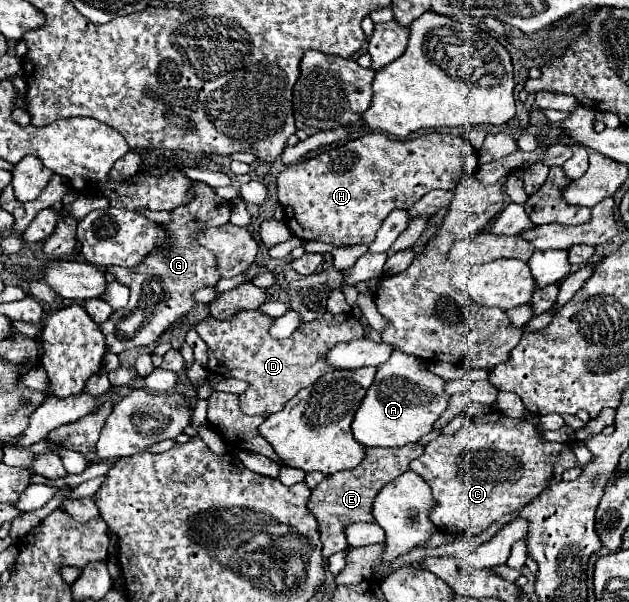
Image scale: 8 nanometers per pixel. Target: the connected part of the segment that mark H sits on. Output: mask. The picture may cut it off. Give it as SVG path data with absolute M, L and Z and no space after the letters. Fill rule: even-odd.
M367 133L363 137L357 137L353 141L345 141L325 153L319 153L317 157L299 161L295 165L289 165L285 171L279 173L279 201L283 201L283 209L285 209L285 223L289 225L291 233L297 235L303 241L321 241L321 243L329 243L333 247L347 247L347 245L355 245L355 243L365 243L369 245L375 237L375 231L381 227L383 219L397 207L401 209L409 209L413 203L417 203L425 193L433 191L433 189L455 189L459 185L459 181L465 175L465 161L469 165L469 161L473 159L473 147L469 145L469 141L465 137L455 137L455 135L447 135L447 133L429 133L429 135L421 135L415 139L395 139L395 137L387 137L383 133Z

